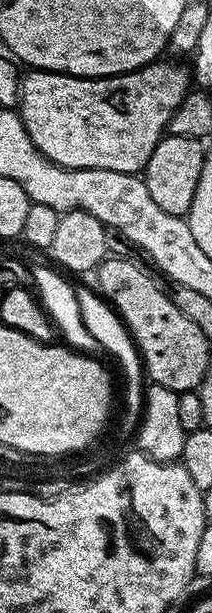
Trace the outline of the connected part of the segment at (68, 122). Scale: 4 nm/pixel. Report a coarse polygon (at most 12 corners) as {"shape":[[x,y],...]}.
{"shape":[[180,62],[104,79],[30,70],[49,162],[144,172],[191,90]]}

